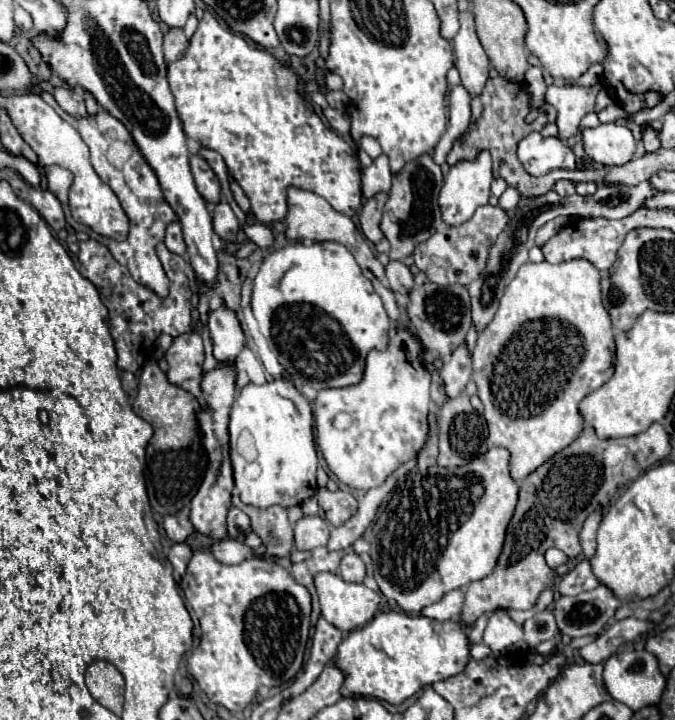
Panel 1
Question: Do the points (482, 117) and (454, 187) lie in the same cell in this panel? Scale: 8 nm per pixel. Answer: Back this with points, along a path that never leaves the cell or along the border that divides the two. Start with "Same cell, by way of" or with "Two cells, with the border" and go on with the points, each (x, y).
Two cells, with the border (451, 166), (464, 159), (476, 158), (476, 155), (481, 150), (487, 149), (492, 156), (494, 178)

